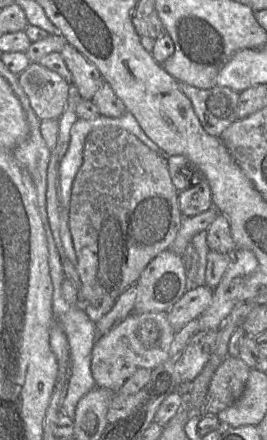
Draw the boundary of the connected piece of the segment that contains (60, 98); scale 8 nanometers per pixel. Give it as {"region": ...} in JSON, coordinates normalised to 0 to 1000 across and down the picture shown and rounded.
{"region":[[[112,143],[67,170],[67,189],[146,273],[225,268],[243,248],[266,191],[142,143]]]}

